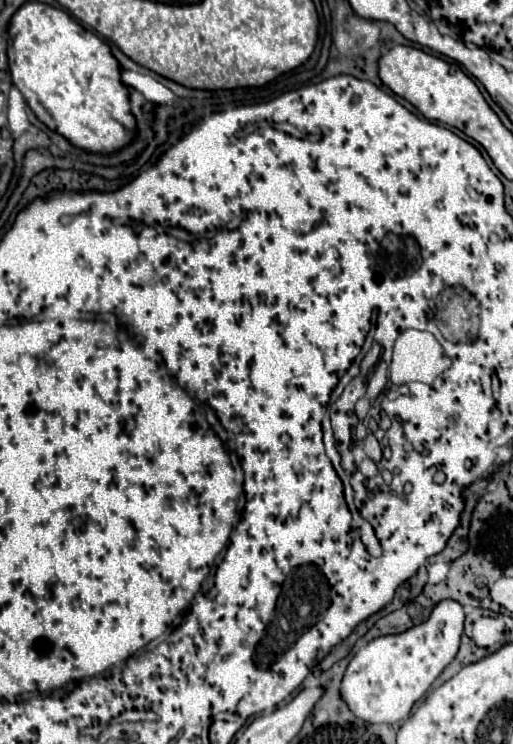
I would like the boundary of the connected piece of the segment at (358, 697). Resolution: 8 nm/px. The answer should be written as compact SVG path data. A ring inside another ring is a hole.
M441 600L433 606L431 616L401 634L387 634L367 642L351 658L341 680L341 700L349 710L371 724L405 720L413 704L425 696L433 680L453 660L460 647L465 613L457 600Z

